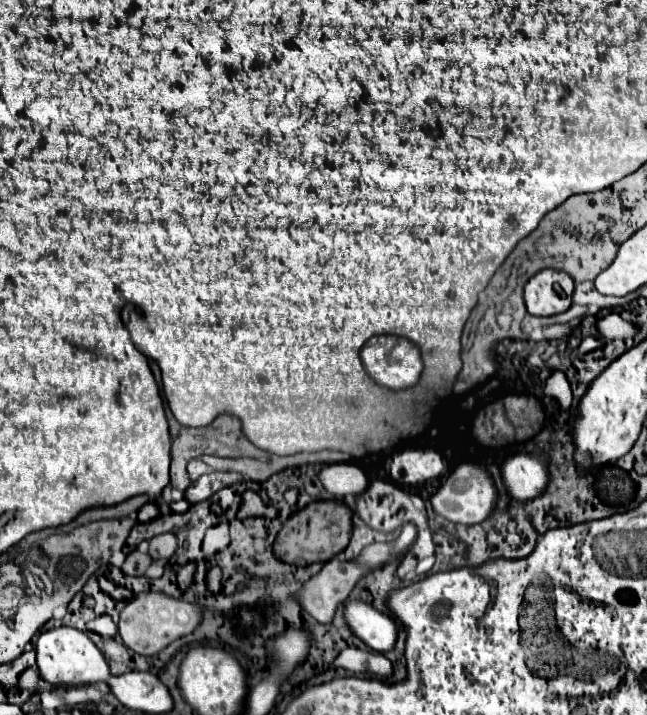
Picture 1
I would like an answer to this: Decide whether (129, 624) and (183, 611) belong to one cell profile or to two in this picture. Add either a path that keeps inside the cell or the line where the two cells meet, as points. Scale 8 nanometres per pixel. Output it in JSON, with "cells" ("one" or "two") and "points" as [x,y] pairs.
{"cells":"one","points":[[157,606]]}

